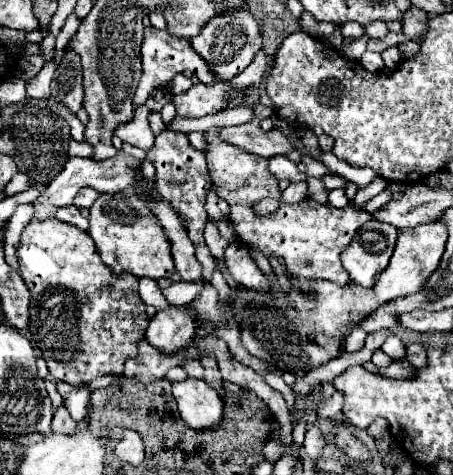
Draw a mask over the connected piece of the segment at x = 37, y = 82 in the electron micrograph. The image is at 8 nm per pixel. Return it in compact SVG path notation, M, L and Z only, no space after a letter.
M44 64L44 68L38 72L38 76L28 80L26 92L30 98L48 98L50 96L50 80L54 76L54 70L56 70L54 64Z

